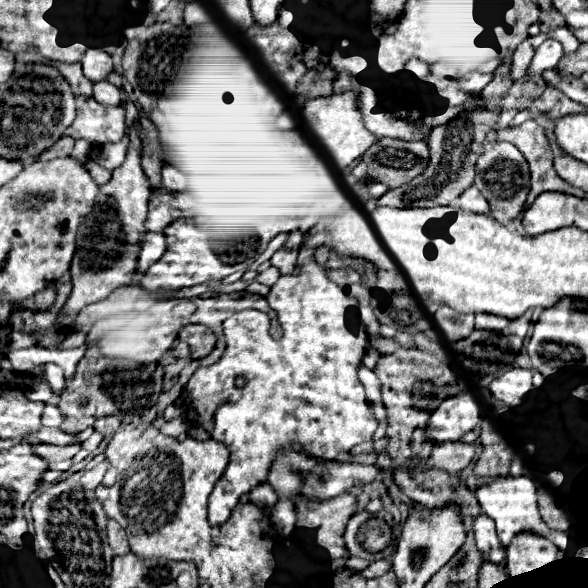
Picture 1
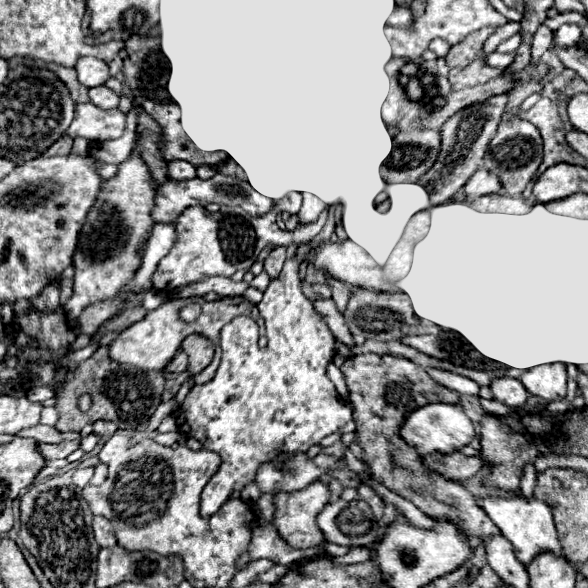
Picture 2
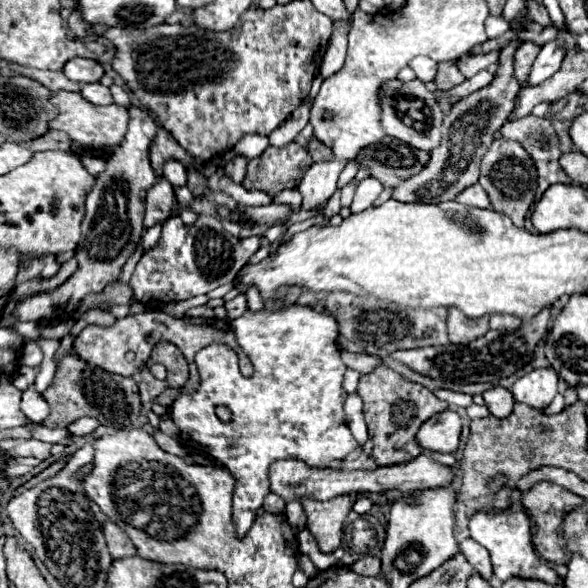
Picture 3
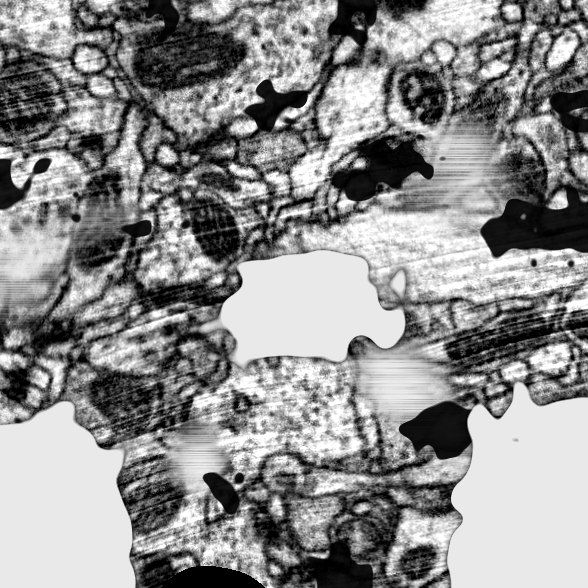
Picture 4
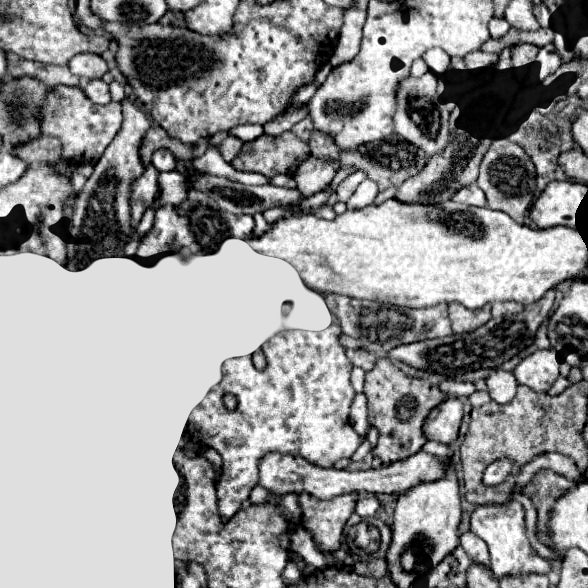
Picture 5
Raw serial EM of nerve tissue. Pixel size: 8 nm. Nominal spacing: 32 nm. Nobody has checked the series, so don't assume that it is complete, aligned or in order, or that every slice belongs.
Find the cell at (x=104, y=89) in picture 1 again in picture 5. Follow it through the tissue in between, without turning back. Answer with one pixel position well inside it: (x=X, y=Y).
(x=97, y=90)

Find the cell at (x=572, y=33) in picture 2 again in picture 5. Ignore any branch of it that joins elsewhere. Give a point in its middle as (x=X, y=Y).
(x=547, y=61)

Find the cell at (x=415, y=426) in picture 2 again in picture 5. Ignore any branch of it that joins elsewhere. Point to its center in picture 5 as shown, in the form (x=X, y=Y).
(x=442, y=425)

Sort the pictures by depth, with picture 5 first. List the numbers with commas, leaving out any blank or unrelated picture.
5, 3, 4, 1, 2

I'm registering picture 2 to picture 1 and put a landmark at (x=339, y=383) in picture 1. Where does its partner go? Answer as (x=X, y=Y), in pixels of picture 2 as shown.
(x=313, y=383)

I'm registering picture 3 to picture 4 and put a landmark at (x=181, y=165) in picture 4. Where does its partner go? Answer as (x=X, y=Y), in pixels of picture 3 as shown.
(x=188, y=189)

